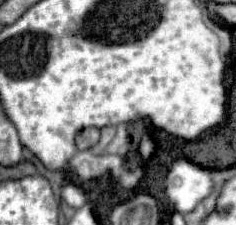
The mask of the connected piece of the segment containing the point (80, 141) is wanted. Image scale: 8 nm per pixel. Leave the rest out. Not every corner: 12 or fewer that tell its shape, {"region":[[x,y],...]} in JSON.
{"region":[[82,129],[76,135],[78,149],[98,143],[100,129]]}

